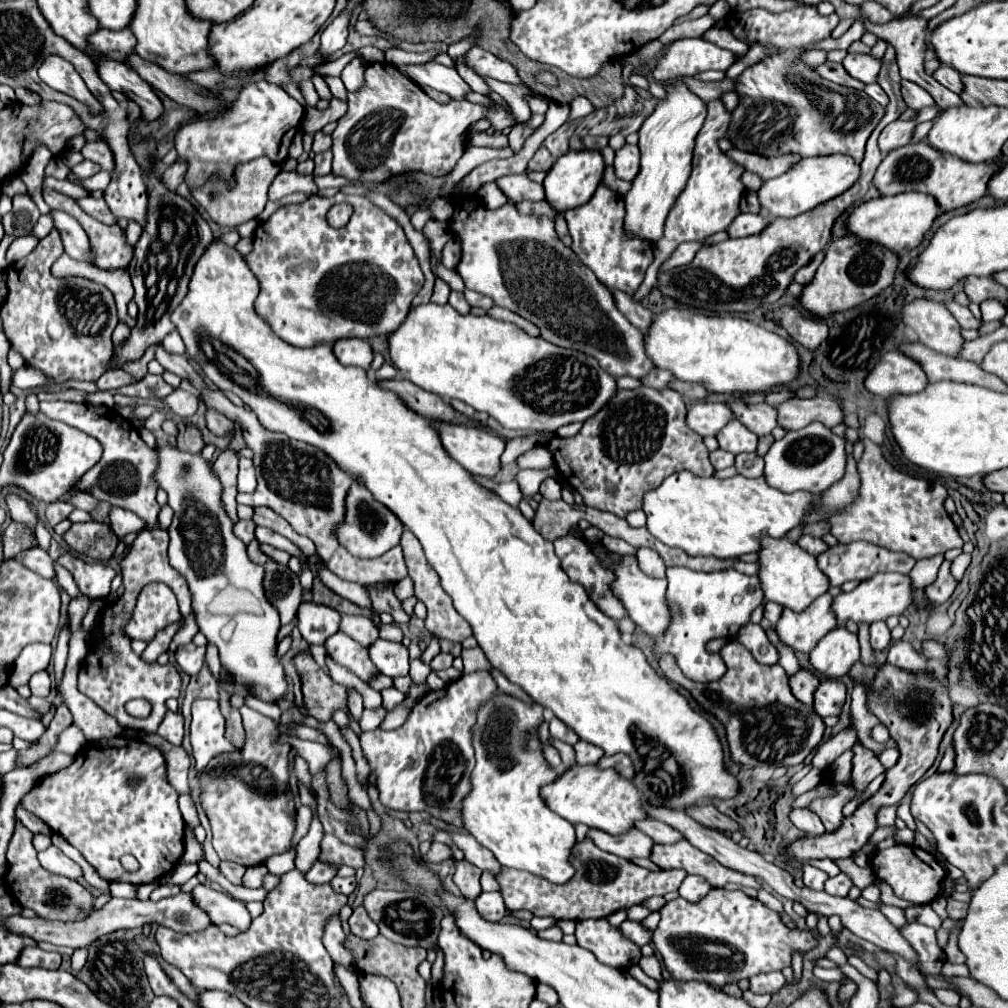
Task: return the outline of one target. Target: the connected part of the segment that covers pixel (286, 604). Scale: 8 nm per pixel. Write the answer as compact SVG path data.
M254 539L248 545L248 557L250 561L264 567L264 593L268 601L278 609L280 625L288 625L296 619L298 605L302 601L302 589L300 589L300 577L292 573L288 567L278 565L270 557L266 557L260 551L260 543Z

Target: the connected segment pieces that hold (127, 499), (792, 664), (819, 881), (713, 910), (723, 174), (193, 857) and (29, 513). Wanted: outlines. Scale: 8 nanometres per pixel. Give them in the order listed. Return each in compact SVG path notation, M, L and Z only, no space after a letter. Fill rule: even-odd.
M40 401L40 411L52 419L64 421L70 427L76 427L90 437L98 439L104 447L102 459L78 481L76 489L92 493L100 501L108 501L116 507L128 509L142 517L148 527L154 527L158 519L160 505L156 503L158 483L154 481L154 469L158 469L158 455L150 449L140 437L138 429L128 427L124 429L124 419L104 405L86 405L86 403L72 403L72 401Z
M774 629L768 631L768 639L778 647L778 651L780 651L780 661L778 661L778 663L784 667L784 671L788 673L788 677L792 677L794 673L798 673L800 665L798 665L798 659L796 659L796 655L794 655L794 651L776 637L776 631L774 631Z
M804 865L804 885L810 887L810 889L824 889L824 881L828 879L826 873L822 873L820 869L812 867L812 865Z
M712 889L698 903L678 897L666 903L660 915L662 919L652 935L652 945L662 953L668 971L684 981L696 979L724 987L760 973L782 971L790 967L796 951L804 955L818 945L812 931L788 929L778 913L744 891Z
M720 99L710 101L708 103L708 117L704 121L702 131L696 137L694 163L692 163L690 179L688 179L684 191L678 195L678 201L674 203L674 207L670 209L670 213L666 217L664 237L654 243L656 259L650 265L650 269L646 271L646 279L642 281L642 285L636 291L636 297L638 297L636 301L642 301L642 297L648 295L648 291L654 287L658 267L672 255L672 251L680 243L684 243L684 241L704 241L706 237L710 237L718 231L726 231L726 227L734 221L734 217L740 215L740 199L746 191L744 183L740 181L744 169L742 169L742 165L730 161L730 157L726 157L718 147L718 141L726 135L728 127L730 127L730 111L724 107L724 103Z
M186 825L186 833L184 833L184 851L180 857L180 863L198 863L200 859L204 859L204 851L198 845L198 841L194 839L194 831Z
M10 493L6 499L8 499L8 511L10 511L12 521L22 523L24 527L28 527L34 533L38 519L36 519L36 513L30 509L30 505L26 501L22 501L16 493Z

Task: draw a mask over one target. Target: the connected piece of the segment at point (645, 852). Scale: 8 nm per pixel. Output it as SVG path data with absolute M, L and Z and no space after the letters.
M588 829L586 837L590 837L596 847L608 853L614 853L618 857L626 857L626 859L650 857L650 851L654 845L654 841L638 829L634 829L634 833L620 833L618 837L610 833L602 833L598 829Z

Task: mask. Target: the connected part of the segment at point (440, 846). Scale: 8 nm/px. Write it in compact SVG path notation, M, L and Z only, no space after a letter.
M432 843L432 847L430 847L430 851L426 853L426 855L422 855L422 861L426 861L426 863L442 863L442 861L446 861L448 857L450 857L452 853L450 853L450 849L444 845L444 843Z

